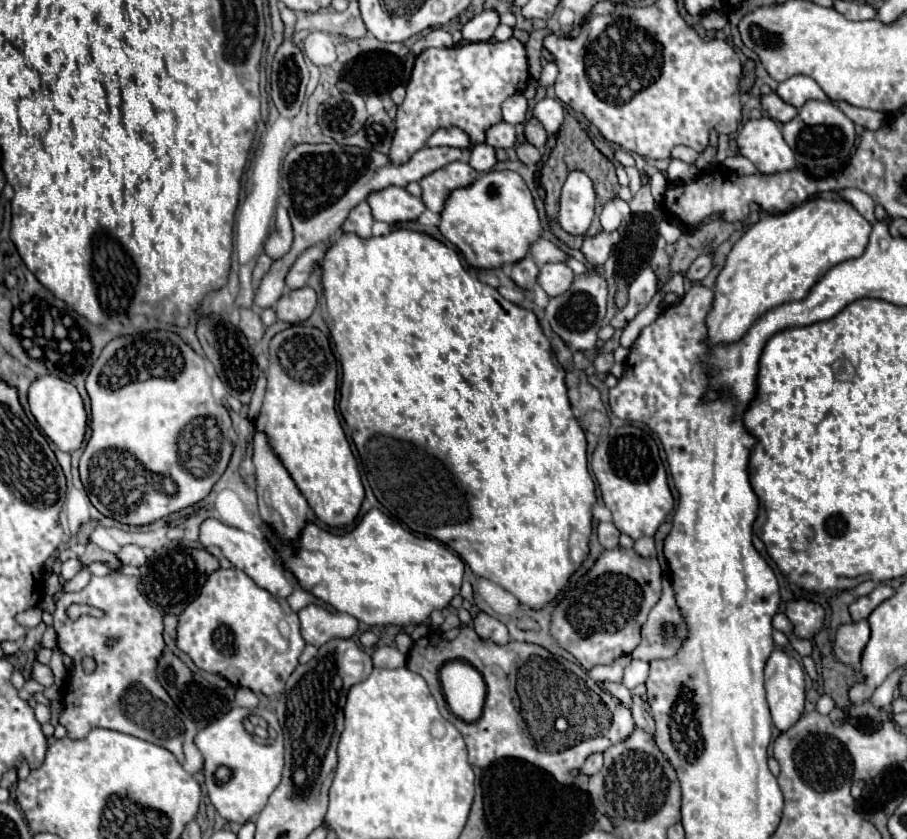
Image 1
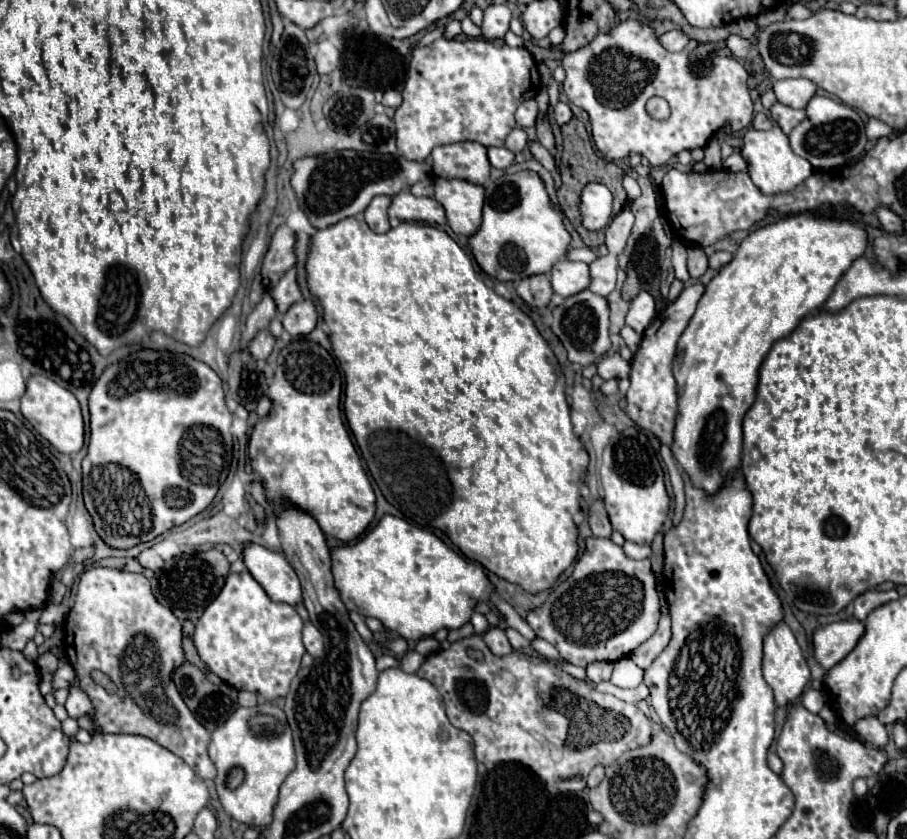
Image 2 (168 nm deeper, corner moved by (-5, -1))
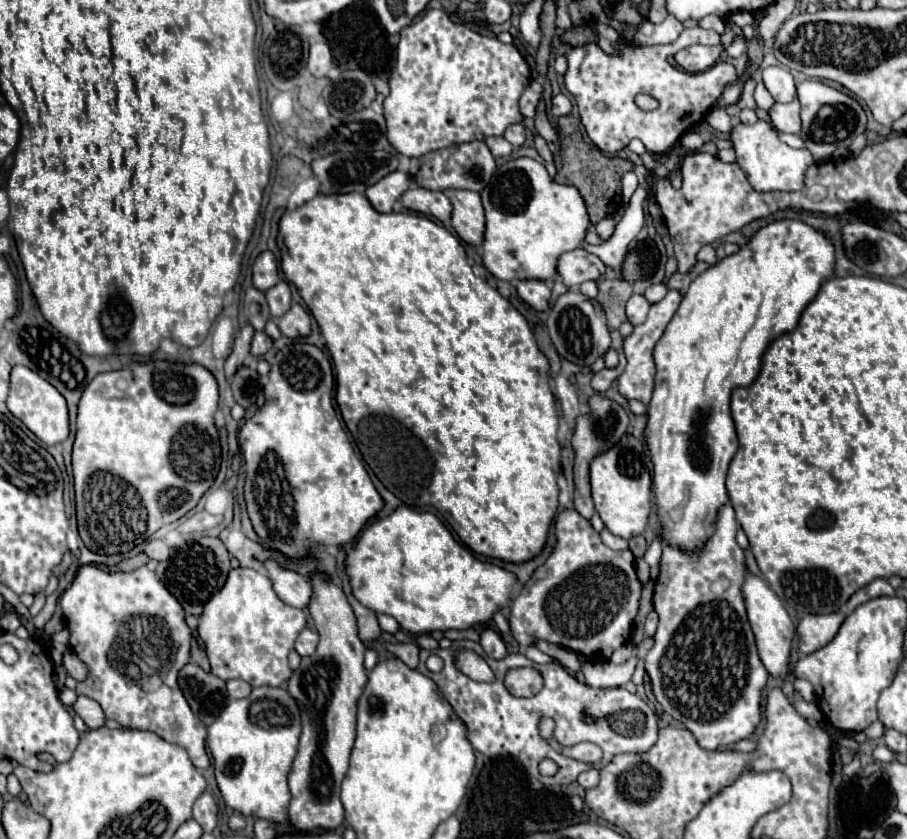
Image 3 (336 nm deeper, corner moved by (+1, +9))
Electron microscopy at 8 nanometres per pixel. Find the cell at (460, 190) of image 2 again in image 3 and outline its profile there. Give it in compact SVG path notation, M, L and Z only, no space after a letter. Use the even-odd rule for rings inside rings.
M443 190L453 204L451 224L461 240L479 246L485 232L485 214L481 206L481 196L469 190Z

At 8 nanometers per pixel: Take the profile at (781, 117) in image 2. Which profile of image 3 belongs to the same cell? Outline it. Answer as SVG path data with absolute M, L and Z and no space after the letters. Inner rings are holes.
M793 100L793 102L787 102L787 104L779 104L779 102L773 104L773 108L769 110L769 118L779 132L797 134L801 130L799 100Z

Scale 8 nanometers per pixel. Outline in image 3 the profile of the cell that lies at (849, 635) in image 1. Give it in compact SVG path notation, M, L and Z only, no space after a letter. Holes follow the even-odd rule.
M843 612L805 616L797 626L797 636L801 646L799 652L813 654L817 652L817 648L823 648L825 644L829 644L837 636L843 620L845 620Z

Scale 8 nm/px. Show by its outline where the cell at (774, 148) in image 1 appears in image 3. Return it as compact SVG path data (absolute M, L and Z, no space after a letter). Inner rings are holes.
M757 120L753 126L737 124L731 130L731 142L737 152L737 164L745 172L749 184L757 192L781 192L781 190L801 190L805 170L813 164L813 156L807 148L795 150L779 140L775 128L767 120Z

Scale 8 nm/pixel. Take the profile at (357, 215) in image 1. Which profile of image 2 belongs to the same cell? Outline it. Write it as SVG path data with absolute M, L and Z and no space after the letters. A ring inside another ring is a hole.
M375 196L371 200L371 204L365 210L365 222L371 226L371 230L375 232L387 232L389 226L389 216L387 216L387 208L391 204L391 196Z

